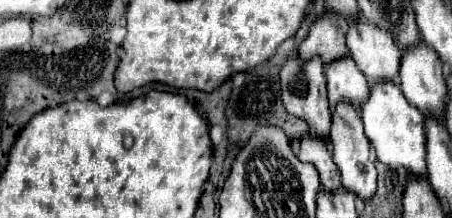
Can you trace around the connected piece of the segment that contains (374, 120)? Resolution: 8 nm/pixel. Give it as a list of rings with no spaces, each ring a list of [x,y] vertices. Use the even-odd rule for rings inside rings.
[[[382,81],[370,87],[368,101],[360,107],[360,117],[364,123],[366,137],[376,149],[376,157],[386,163],[392,171],[404,167],[414,175],[426,175],[426,135],[424,135],[424,115],[404,97],[402,89],[394,81]]]

